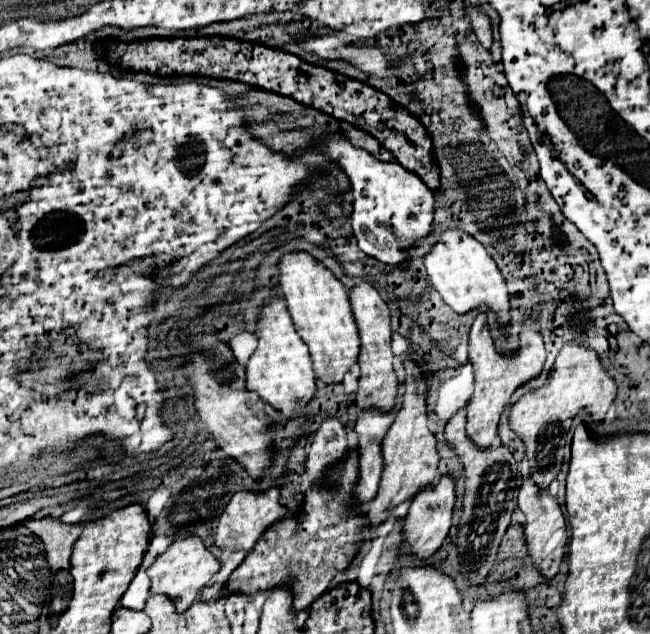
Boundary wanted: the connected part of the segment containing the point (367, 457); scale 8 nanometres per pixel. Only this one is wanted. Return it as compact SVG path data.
M399 385L399 395L395 399L395 411L391 415L383 415L383 411L361 411L355 423L357 439L359 439L359 483L355 487L355 501L365 503L377 495L379 479L383 473L383 453L381 443L385 433L389 431L399 403L403 401L405 385Z

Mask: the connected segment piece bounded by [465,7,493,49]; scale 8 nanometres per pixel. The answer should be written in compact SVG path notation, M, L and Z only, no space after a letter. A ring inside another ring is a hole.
M465 7L465 13L467 13L469 19L471 19L471 27L473 27L473 33L477 35L479 43L481 43L485 49L489 49L493 37L491 37L491 23L489 23L487 15L485 15L479 7Z

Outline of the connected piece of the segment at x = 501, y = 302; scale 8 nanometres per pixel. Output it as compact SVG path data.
M447 229L441 239L431 247L431 251L423 257L429 283L439 291L443 301L455 313L467 313L479 305L489 305L501 323L509 321L509 293L505 287L505 279L497 269L493 257L485 251L485 247L465 231Z

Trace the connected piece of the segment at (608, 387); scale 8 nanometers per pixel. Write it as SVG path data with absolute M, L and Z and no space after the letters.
M565 343L555 359L553 369L549 371L549 377L543 387L525 393L511 409L509 421L513 431L521 437L525 443L525 453L529 457L531 465L531 477L539 487L549 487L551 479L557 471L545 471L545 441L547 441L547 425L571 419L579 413L579 409L587 407L593 419L599 423L605 419L605 413L615 399L617 383L611 379L611 373L607 367L603 367L599 353L591 351L591 347L583 347L579 343Z

